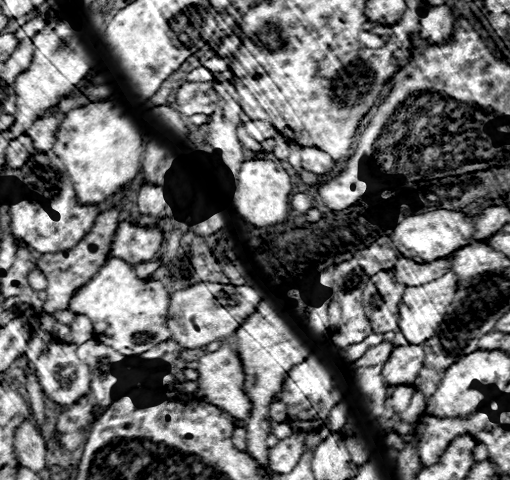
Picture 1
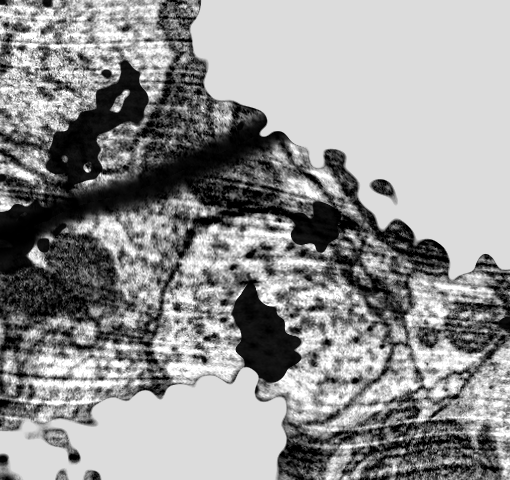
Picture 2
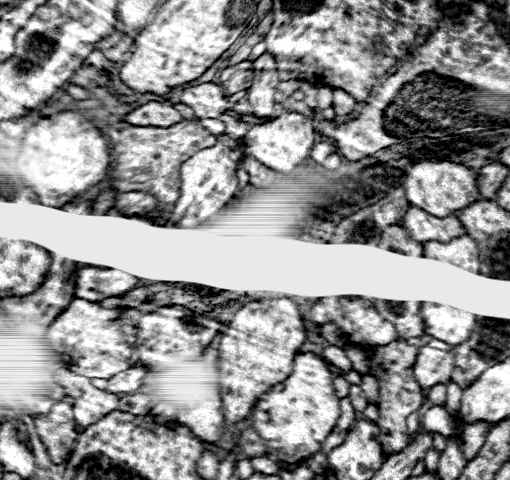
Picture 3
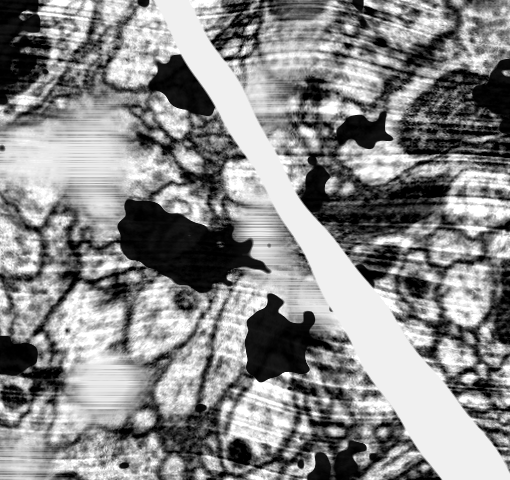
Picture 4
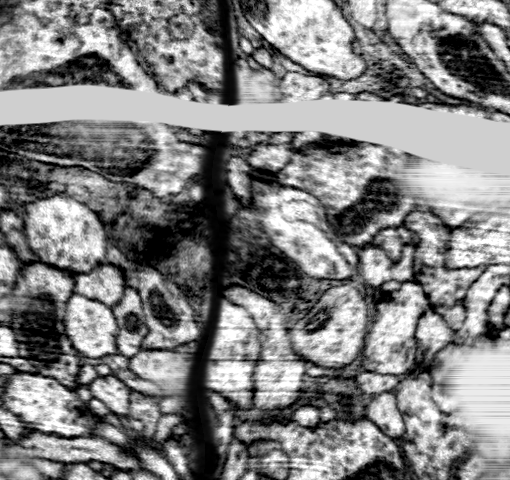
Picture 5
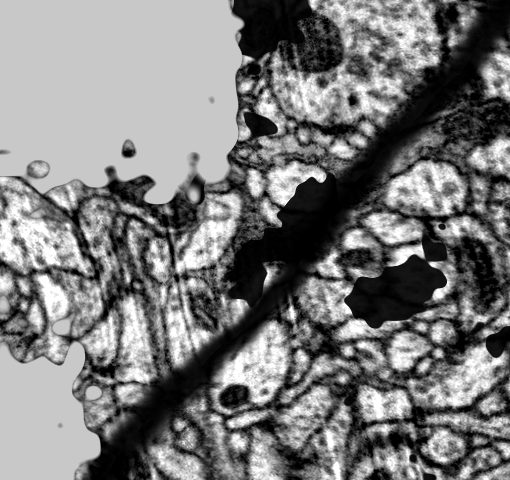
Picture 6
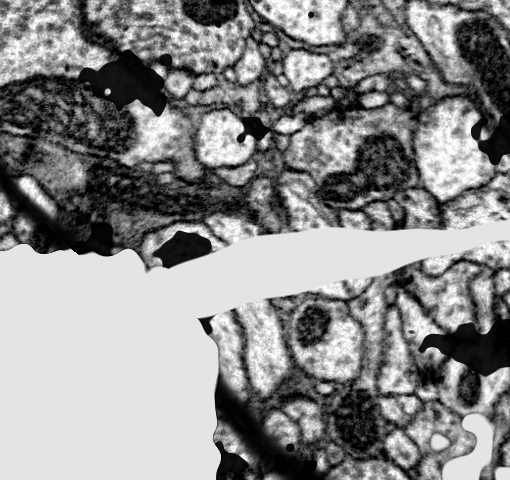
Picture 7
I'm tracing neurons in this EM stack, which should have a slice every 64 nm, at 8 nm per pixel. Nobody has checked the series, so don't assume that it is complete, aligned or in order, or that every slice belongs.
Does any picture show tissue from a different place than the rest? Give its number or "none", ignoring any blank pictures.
2

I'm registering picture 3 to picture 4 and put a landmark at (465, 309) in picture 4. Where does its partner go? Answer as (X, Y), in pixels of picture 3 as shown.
(447, 323)

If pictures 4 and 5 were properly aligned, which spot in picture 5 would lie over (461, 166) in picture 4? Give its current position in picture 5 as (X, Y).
(83, 194)

